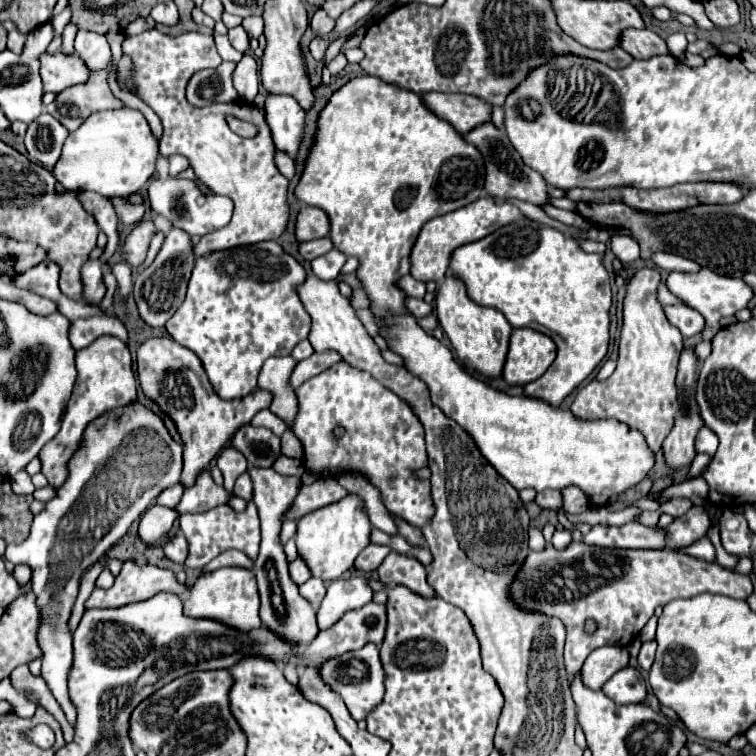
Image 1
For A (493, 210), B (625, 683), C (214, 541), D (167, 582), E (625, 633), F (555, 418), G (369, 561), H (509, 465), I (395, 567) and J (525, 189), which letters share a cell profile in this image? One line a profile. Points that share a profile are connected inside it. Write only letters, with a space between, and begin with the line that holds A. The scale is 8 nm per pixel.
A
B
C
D
E
F H
G
I
J

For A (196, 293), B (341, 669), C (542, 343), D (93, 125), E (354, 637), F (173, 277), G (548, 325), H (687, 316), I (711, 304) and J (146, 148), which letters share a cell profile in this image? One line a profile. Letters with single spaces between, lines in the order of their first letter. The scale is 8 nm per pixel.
A
B
C
D J
E
F
G
H
I

